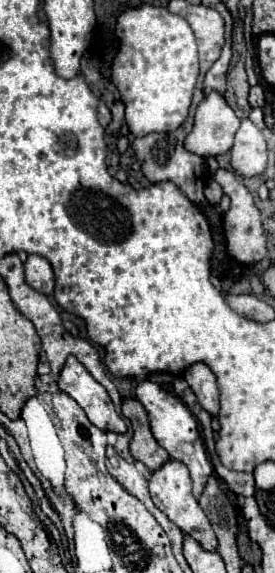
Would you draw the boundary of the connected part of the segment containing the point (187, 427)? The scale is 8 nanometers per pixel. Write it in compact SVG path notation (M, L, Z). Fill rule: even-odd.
M142 381L136 387L136 399L144 405L144 409L148 413L150 429L152 429L152 435L158 441L158 445L168 451L170 459L180 461L180 463L184 463L188 467L192 483L194 483L194 497L200 499L200 495L204 491L204 485L206 485L208 477L213 473L213 467L206 454L206 449L204 449L204 443L202 443L200 435L198 435L198 423L194 419L194 415L186 409L186 405L176 395L166 393L160 385L150 383L150 381Z

